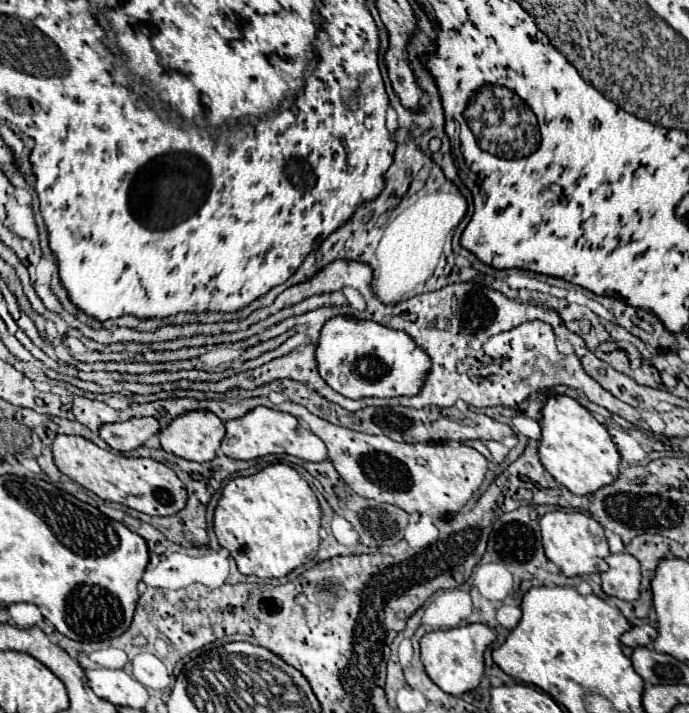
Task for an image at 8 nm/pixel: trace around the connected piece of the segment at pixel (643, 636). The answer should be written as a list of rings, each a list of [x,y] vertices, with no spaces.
[[[644,624],[644,626],[634,626],[632,630],[624,632],[620,636],[620,642],[624,646],[630,646],[630,648],[638,648],[638,646],[646,646],[646,648],[652,648],[652,642],[656,638],[656,630],[650,626],[650,624]]]

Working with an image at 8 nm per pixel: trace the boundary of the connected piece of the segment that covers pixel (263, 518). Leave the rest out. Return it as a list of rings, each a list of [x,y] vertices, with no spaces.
[[[278,462],[224,486],[214,510],[214,532],[242,574],[280,578],[316,556],[320,518],[318,498],[308,482],[294,468]]]

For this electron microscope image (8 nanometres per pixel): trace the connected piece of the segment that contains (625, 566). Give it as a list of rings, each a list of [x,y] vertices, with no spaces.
[[[610,554],[608,572],[602,572],[602,590],[620,600],[636,600],[640,594],[640,562],[632,554]]]

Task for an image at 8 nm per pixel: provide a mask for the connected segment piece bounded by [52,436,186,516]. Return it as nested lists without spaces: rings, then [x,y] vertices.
[[[56,436],[54,462],[62,474],[94,492],[102,500],[118,502],[150,516],[170,516],[186,506],[186,488],[172,468],[152,458],[128,458],[106,452],[82,436]]]

